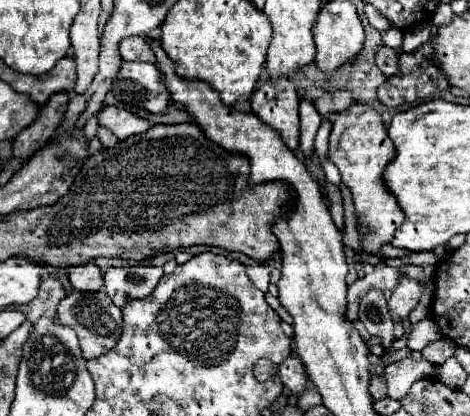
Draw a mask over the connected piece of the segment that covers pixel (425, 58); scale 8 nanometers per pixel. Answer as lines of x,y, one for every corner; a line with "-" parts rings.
431,41
415,53
403,53
397,77
389,77
387,83
377,89
379,101
387,107
399,107
441,93
449,83
441,69
433,65
431,55

